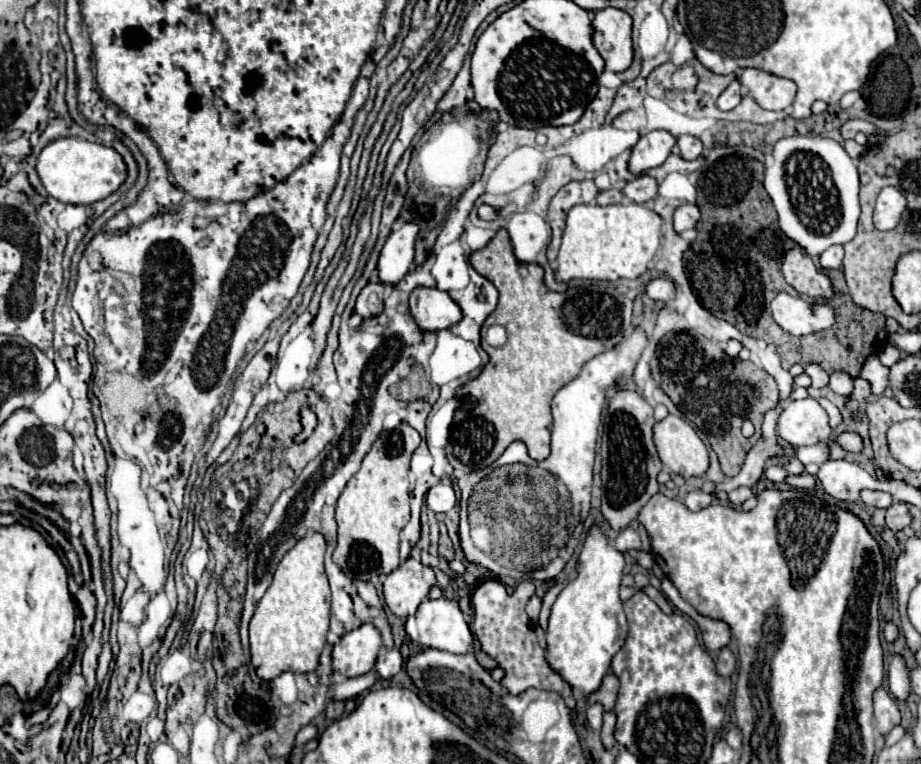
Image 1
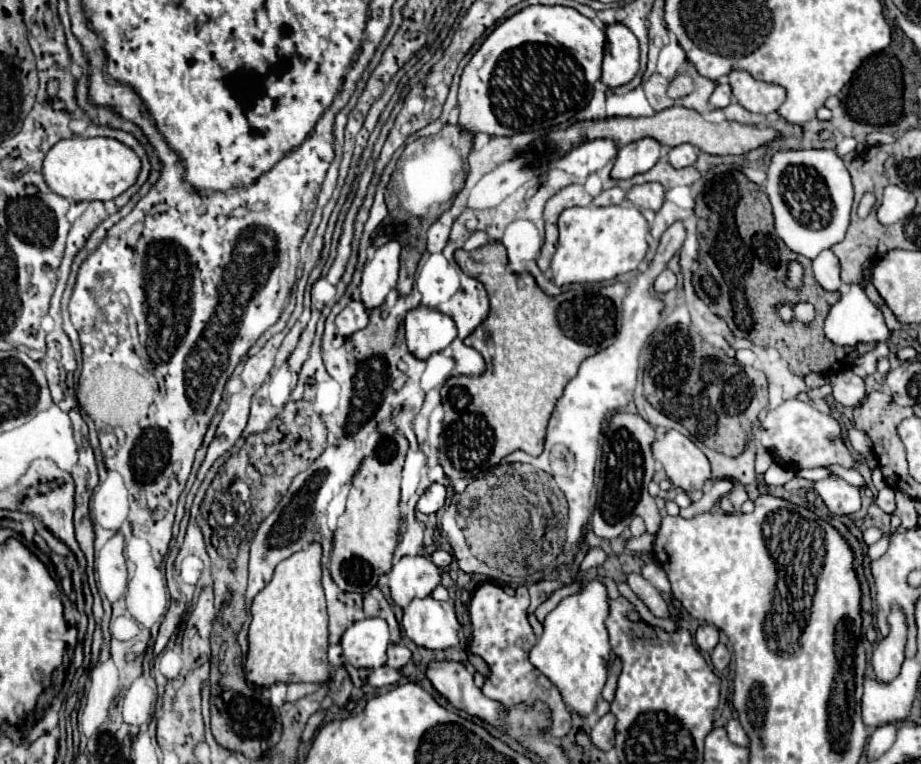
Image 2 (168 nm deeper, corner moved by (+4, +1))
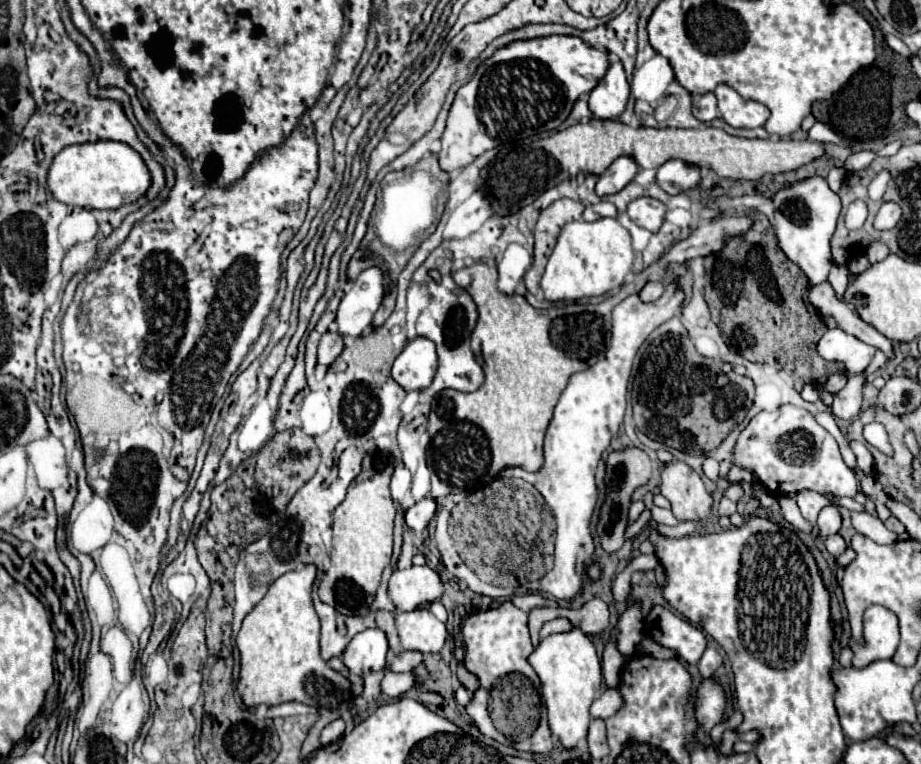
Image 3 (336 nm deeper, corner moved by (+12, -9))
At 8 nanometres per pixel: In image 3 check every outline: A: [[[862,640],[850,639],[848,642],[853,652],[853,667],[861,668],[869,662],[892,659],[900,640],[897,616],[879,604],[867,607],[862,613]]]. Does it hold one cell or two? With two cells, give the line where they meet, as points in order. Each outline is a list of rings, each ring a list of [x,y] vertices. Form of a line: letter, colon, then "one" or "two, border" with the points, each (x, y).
A: one

